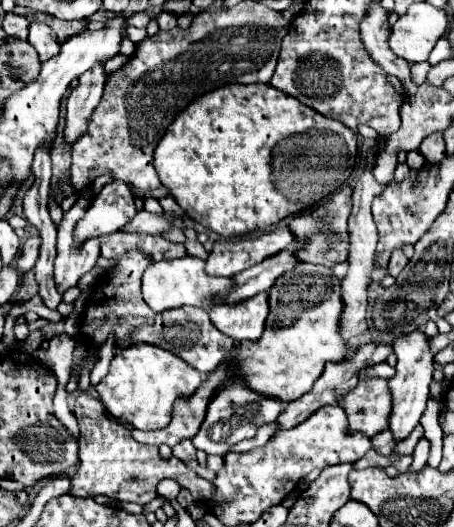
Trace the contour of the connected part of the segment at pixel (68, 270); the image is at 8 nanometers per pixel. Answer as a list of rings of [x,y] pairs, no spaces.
[[[88,187],[82,191],[82,197],[78,199],[78,203],[70,211],[64,213],[60,227],[58,227],[58,245],[56,245],[58,255],[54,261],[54,281],[56,281],[56,289],[60,295],[64,295],[66,289],[74,287],[78,279],[84,273],[88,273],[100,257],[98,239],[90,239],[82,247],[74,245],[74,239],[72,239],[72,231],[78,219],[84,215],[90,201],[92,199],[90,199],[90,187]]]

